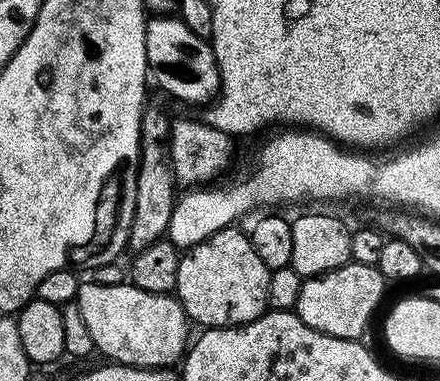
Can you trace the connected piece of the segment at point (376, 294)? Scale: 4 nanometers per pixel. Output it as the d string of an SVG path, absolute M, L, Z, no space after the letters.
M353 262L303 279L296 309L298 317L312 330L320 330L332 338L358 340L382 300L382 284L384 277L377 268Z

